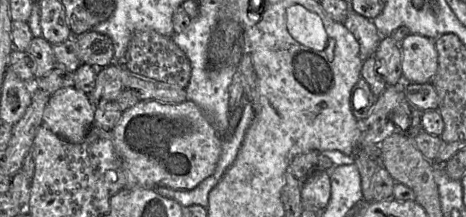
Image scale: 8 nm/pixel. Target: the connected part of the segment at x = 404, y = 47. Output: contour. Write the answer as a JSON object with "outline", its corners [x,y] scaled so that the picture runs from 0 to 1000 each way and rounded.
{"outline":[[[880,152],[858,198],[865,378],[886,387],[927,382],[938,313],[940,249],[931,189]]]}

